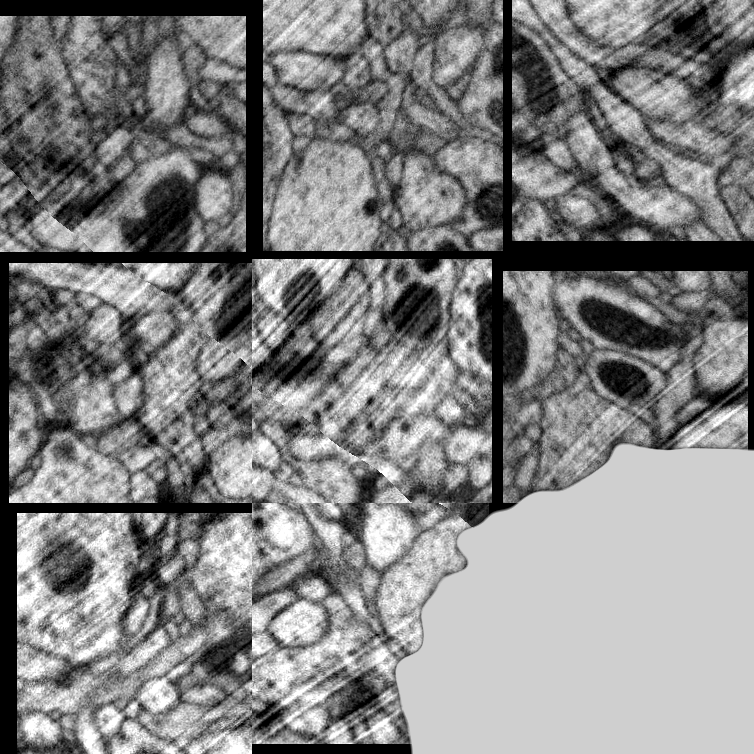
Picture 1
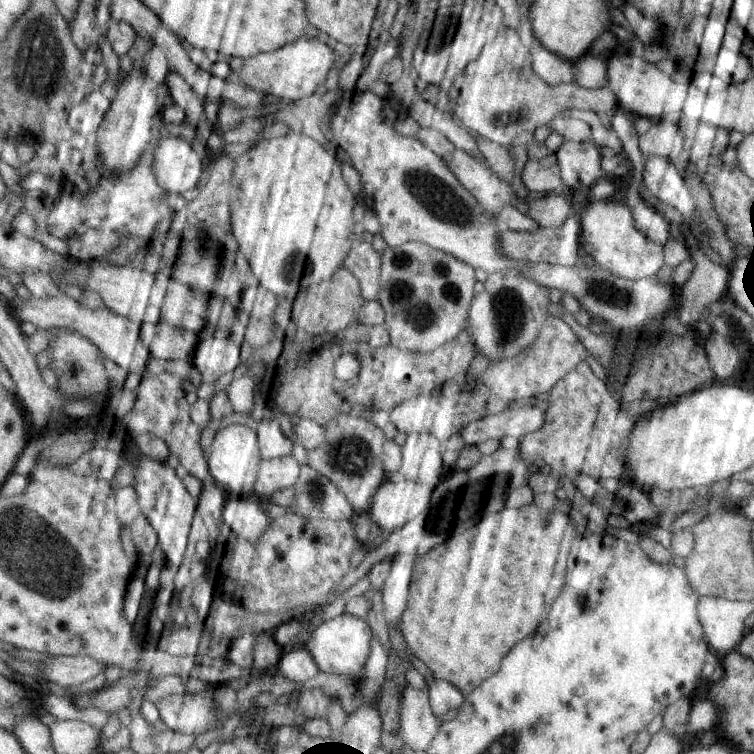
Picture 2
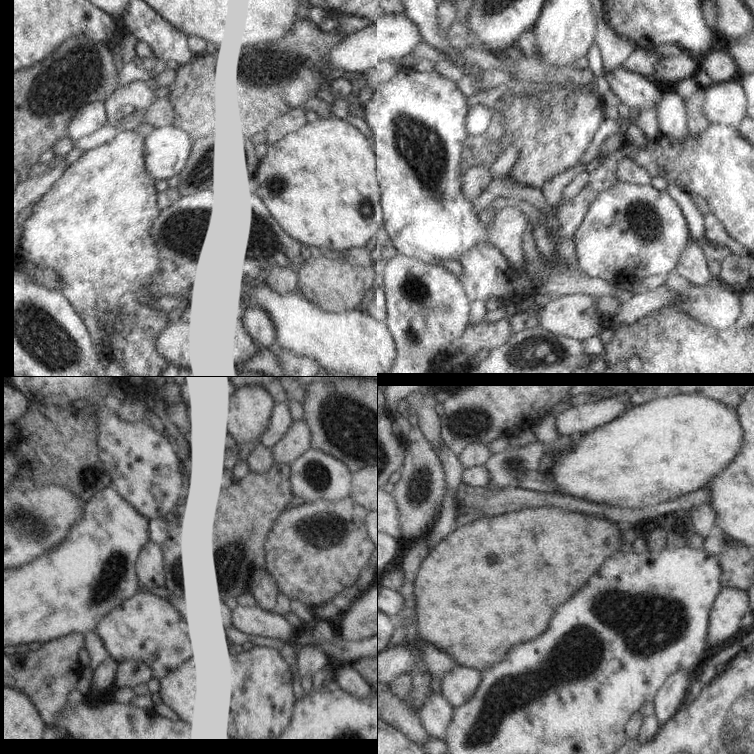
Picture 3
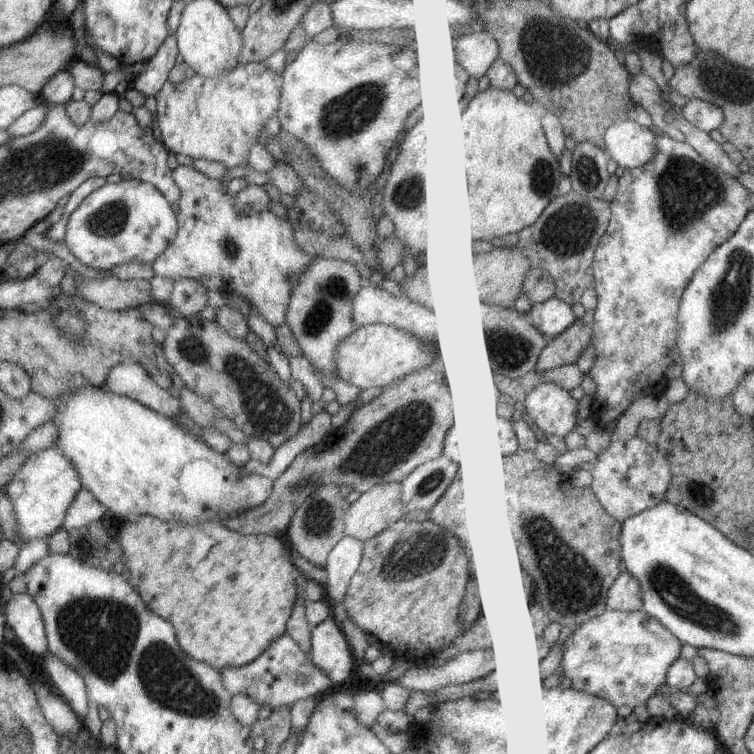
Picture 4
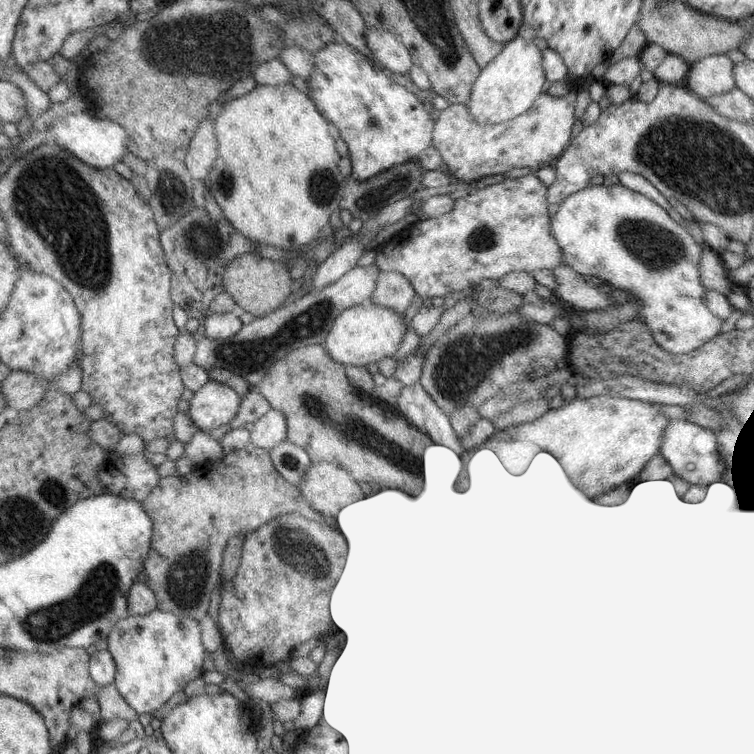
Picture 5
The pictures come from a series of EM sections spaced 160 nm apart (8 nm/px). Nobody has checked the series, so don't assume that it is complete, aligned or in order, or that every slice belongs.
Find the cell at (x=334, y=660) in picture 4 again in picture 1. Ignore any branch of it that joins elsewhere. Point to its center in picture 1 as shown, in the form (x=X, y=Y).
(x=300, y=625)

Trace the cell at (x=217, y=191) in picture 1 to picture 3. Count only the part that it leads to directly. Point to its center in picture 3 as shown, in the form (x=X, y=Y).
(x=168, y=150)

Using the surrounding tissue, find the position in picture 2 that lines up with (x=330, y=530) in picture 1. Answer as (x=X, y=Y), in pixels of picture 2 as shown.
(x=358, y=547)

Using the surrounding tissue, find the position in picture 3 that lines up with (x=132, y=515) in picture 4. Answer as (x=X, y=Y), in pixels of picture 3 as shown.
(x=626, y=508)

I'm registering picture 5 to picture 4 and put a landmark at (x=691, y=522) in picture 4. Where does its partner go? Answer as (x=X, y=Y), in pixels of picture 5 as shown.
(x=71, y=517)

